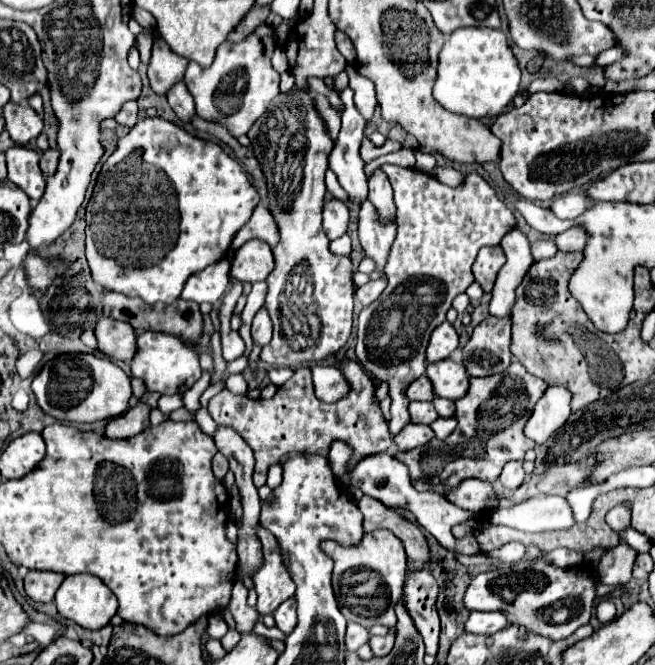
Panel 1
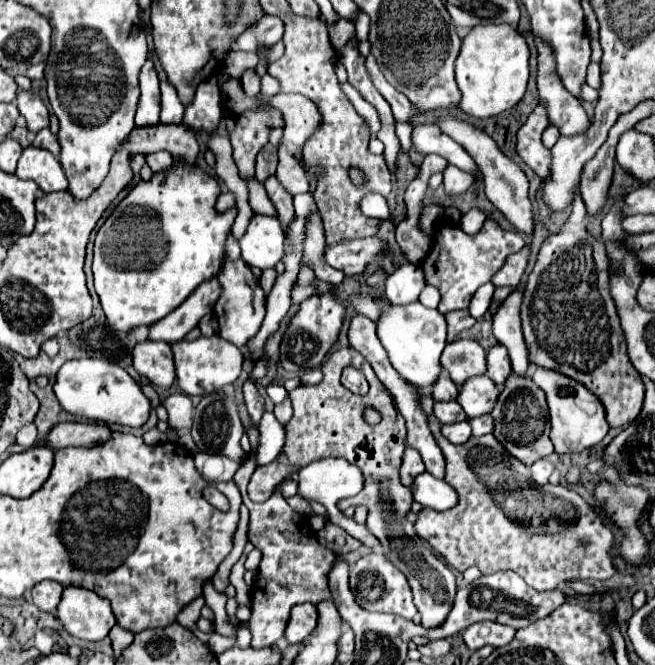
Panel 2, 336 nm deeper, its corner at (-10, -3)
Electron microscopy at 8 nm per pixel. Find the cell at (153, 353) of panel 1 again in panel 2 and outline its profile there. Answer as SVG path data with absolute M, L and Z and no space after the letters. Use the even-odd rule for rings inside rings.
M220 335L198 337L194 341L178 341L172 345L174 367L176 367L176 387L186 395L208 395L220 391L226 385L232 385L240 377L242 353L236 345L224 341Z

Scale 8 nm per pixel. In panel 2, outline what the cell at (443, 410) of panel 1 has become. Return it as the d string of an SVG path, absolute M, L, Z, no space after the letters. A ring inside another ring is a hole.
M480 415L480 417L472 417L468 419L470 427L472 427L472 435L486 435L492 433L492 417L490 415Z

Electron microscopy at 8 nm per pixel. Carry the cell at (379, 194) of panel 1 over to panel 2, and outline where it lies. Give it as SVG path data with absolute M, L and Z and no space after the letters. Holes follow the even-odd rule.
M372 55L366 57L366 71L368 71L374 87L376 87L376 89L380 91L380 95L390 103L392 113L394 113L394 119L396 119L396 121L410 123L412 117L414 117L412 103L410 103L402 93L398 93L398 91L384 79L384 75L380 73L380 69L378 69L378 65L376 65L376 61L374 61Z

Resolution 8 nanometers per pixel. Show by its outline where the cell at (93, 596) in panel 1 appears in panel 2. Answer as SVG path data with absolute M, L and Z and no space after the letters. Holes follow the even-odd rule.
M66 587L58 605L64 629L84 641L100 641L116 625L110 601L84 587Z

